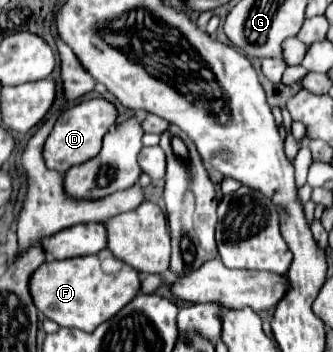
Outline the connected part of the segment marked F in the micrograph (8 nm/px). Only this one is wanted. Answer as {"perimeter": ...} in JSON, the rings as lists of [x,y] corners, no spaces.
{"perimeter":[[[110,249],[88,257],[46,261],[30,279],[34,305],[60,327],[74,327],[88,333],[94,331],[100,323],[114,317],[140,293],[140,273],[130,265],[122,265],[118,273],[104,273],[100,265],[106,257],[112,257]]]}

